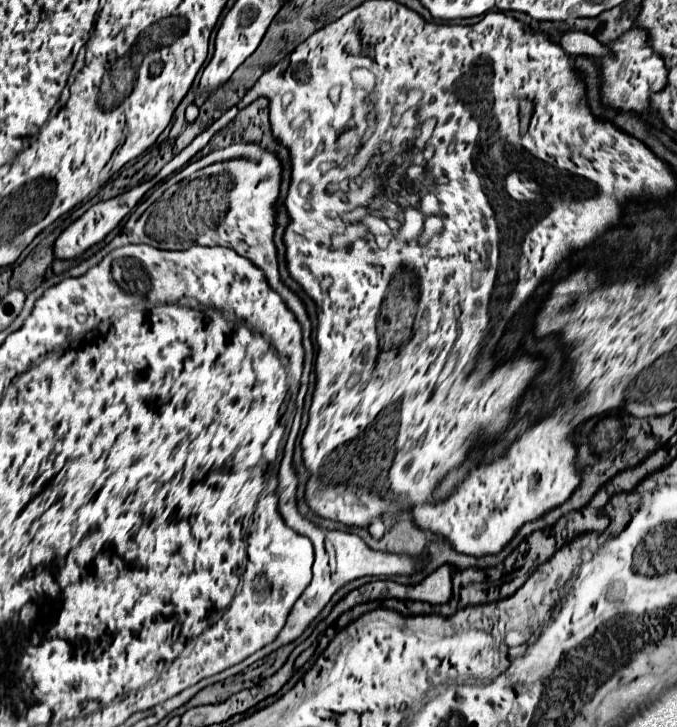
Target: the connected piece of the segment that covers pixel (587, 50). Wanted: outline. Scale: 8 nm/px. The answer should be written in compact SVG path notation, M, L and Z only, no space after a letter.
M569 30L561 36L559 40L561 48L567 50L567 54L571 56L601 56L601 54L607 54L607 48L605 44L597 42L593 36L585 34L585 32L579 32L579 30Z

